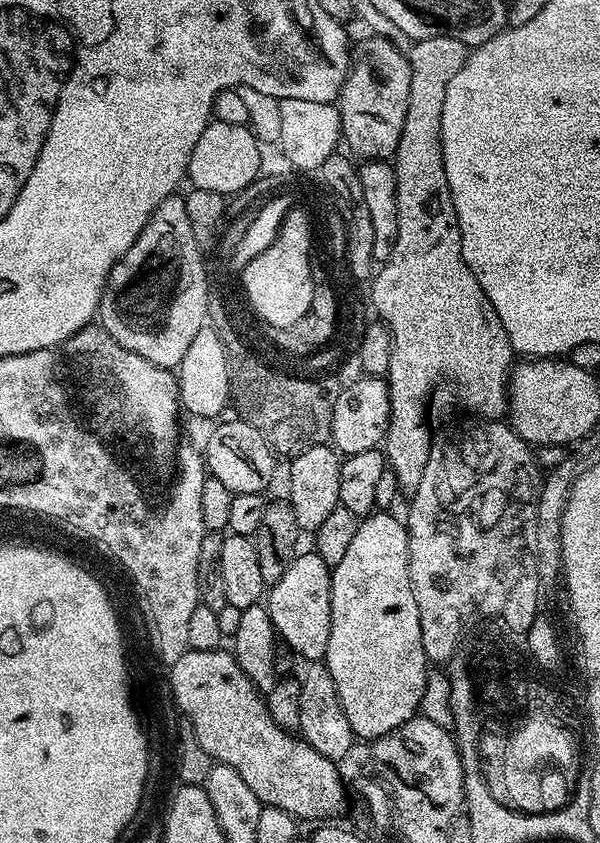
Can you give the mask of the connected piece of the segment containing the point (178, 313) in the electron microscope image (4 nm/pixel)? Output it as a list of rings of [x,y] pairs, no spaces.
[[[173,194],[167,196],[150,214],[142,234],[122,254],[122,258],[112,267],[108,281],[104,283],[104,292],[100,296],[98,323],[126,350],[146,358],[154,366],[173,370],[179,369],[182,357],[194,342],[198,330],[206,327],[208,317],[208,299],[204,294],[204,279],[201,275],[202,261],[198,256],[198,245],[194,242],[194,230],[190,230],[190,217],[186,214],[184,196]]]

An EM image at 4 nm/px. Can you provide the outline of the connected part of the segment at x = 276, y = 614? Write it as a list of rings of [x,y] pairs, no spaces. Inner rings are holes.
[[[315,550],[301,551],[290,562],[286,574],[278,578],[266,592],[266,607],[270,618],[276,627],[277,637],[283,641],[290,650],[296,653],[301,661],[323,660],[326,654],[326,646],[330,646],[330,598],[332,597],[332,568]]]

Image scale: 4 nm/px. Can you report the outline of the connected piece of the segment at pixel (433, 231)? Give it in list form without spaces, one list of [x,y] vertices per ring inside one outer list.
[[[449,36],[440,37],[439,41],[426,40],[411,45],[412,52],[407,53],[410,66],[410,102],[406,106],[406,122],[402,122],[402,138],[398,138],[398,150],[394,157],[396,169],[396,244],[392,248],[390,258],[379,265],[378,271],[371,277],[370,296],[372,292],[371,307],[376,307],[379,319],[388,328],[392,339],[392,353],[390,354],[390,366],[386,383],[390,394],[390,422],[388,432],[382,441],[382,451],[386,457],[387,467],[397,476],[397,486],[404,494],[411,494],[418,490],[418,482],[422,482],[422,474],[426,470],[426,462],[430,458],[434,447],[432,440],[432,412],[440,416],[443,412],[451,410],[455,404],[464,404],[468,412],[477,412],[477,417],[484,420],[503,421],[508,415],[508,385],[510,373],[514,367],[514,353],[510,346],[510,338],[506,338],[506,330],[502,330],[502,321],[498,314],[494,314],[494,306],[490,306],[490,298],[482,290],[482,286],[474,278],[474,274],[466,266],[462,246],[460,245],[460,227],[454,210],[454,198],[450,190],[450,182],[446,182],[446,166],[442,154],[442,102],[446,102],[446,86],[450,86],[450,78],[462,70],[466,59],[466,45],[457,40],[451,40]]]

